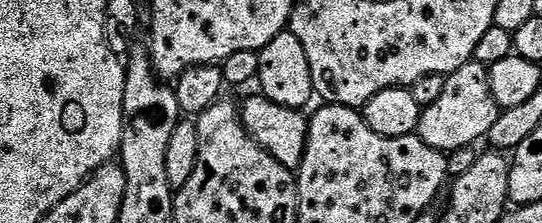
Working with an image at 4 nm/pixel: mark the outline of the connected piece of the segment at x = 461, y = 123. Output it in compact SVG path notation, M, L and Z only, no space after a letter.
M472 61L461 65L461 69L448 75L441 97L437 97L433 105L422 108L417 134L421 141L425 141L425 145L450 153L462 147L478 144L478 139L486 140L500 110L489 87L487 68L481 63Z

